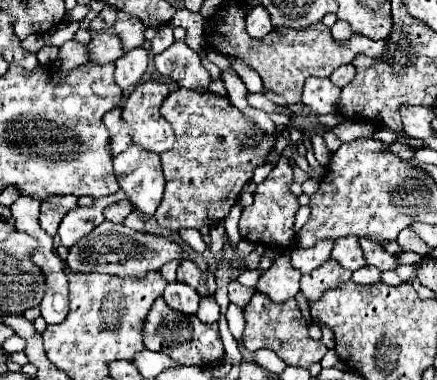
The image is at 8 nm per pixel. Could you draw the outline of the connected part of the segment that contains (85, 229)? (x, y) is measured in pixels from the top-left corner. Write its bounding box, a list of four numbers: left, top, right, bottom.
[58,190,126,248]

